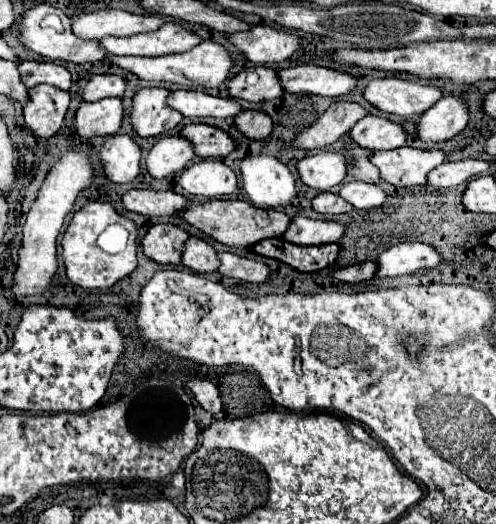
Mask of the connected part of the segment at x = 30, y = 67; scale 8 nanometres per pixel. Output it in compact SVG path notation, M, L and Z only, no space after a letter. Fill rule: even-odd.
M30 60L30 62L22 62L18 68L20 68L22 82L28 88L34 88L38 84L50 84L50 86L56 86L60 90L68 90L72 84L70 72L56 62L34 62L34 60Z

